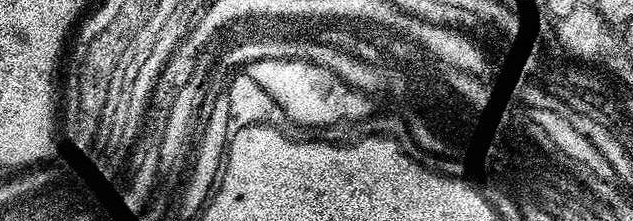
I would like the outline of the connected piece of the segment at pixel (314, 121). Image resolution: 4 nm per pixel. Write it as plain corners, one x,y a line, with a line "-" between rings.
269,55
265,59
255,60
254,58
249,61
248,77
253,81
257,81
277,101
288,120
291,119
299,125
305,127
327,127
347,119
358,119
359,121
367,119
367,105
361,105
361,99
363,101
369,99
369,93
355,93
355,95
351,95
351,91
347,89
351,77
343,75
342,71
335,74
331,70
324,68
322,64
317,65
302,59
276,59

